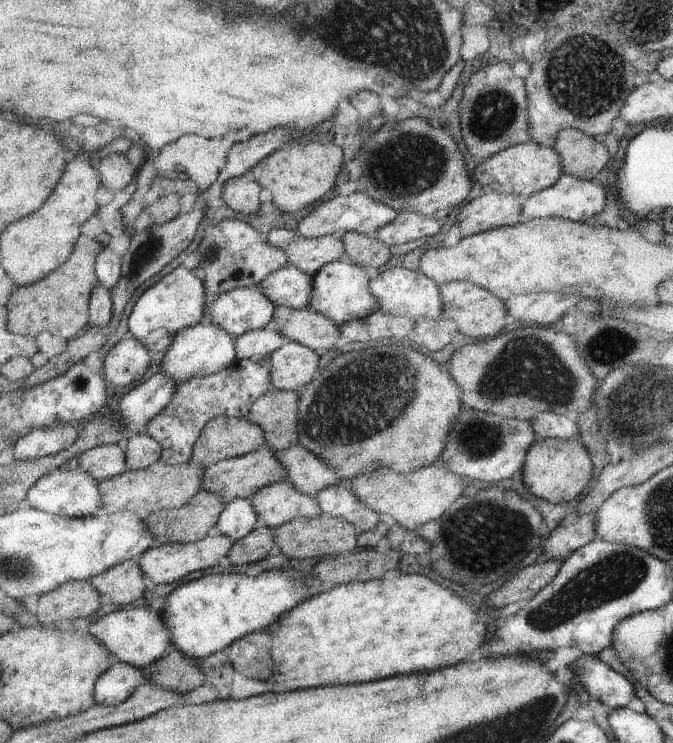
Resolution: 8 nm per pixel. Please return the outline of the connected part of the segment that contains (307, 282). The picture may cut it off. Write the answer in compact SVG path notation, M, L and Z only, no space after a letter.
M287 265L259 286L279 306L305 309L311 306L314 278L297 266Z

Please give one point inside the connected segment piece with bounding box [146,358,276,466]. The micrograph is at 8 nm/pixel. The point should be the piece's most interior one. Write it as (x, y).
(233, 392)

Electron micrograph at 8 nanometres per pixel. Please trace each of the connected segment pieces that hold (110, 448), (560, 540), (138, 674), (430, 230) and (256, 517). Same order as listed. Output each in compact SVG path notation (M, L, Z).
M117 444L93 448L80 456L80 469L99 482L116 478L128 471L125 451Z
M594 514L579 515L575 522L560 524L550 532L545 542L545 556L549 560L566 560L571 552L586 546L596 538Z
M117 662L96 684L97 705L120 707L129 701L141 686L151 683L141 668Z
M403 212L377 233L371 236L385 242L389 247L411 242L419 238L429 238L441 232L442 220L437 220L432 216L424 216L417 212Z
M236 499L228 503L217 522L216 533L220 533L237 543L261 526L261 516L251 499Z

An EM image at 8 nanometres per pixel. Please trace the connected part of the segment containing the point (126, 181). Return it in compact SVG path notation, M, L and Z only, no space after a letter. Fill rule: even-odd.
M111 154L105 157L97 168L101 188L113 193L125 190L137 176L137 170L125 154Z

